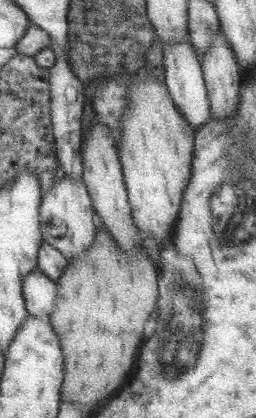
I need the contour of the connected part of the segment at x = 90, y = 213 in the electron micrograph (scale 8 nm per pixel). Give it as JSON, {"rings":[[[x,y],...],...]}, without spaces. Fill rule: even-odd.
{"rings":[[[64,177],[64,180],[55,182],[43,196],[40,216],[43,241],[59,249],[68,260],[80,257],[94,243],[99,222],[82,179],[72,181],[69,177]]]}

